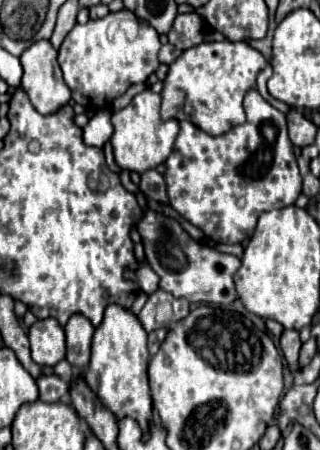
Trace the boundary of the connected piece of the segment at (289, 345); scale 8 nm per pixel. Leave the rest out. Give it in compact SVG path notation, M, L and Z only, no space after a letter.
M284 329L282 335L280 335L280 349L284 351L284 357L286 361L290 363L290 369L292 373L298 373L298 351L300 351L300 337L298 337L298 331L296 329Z

